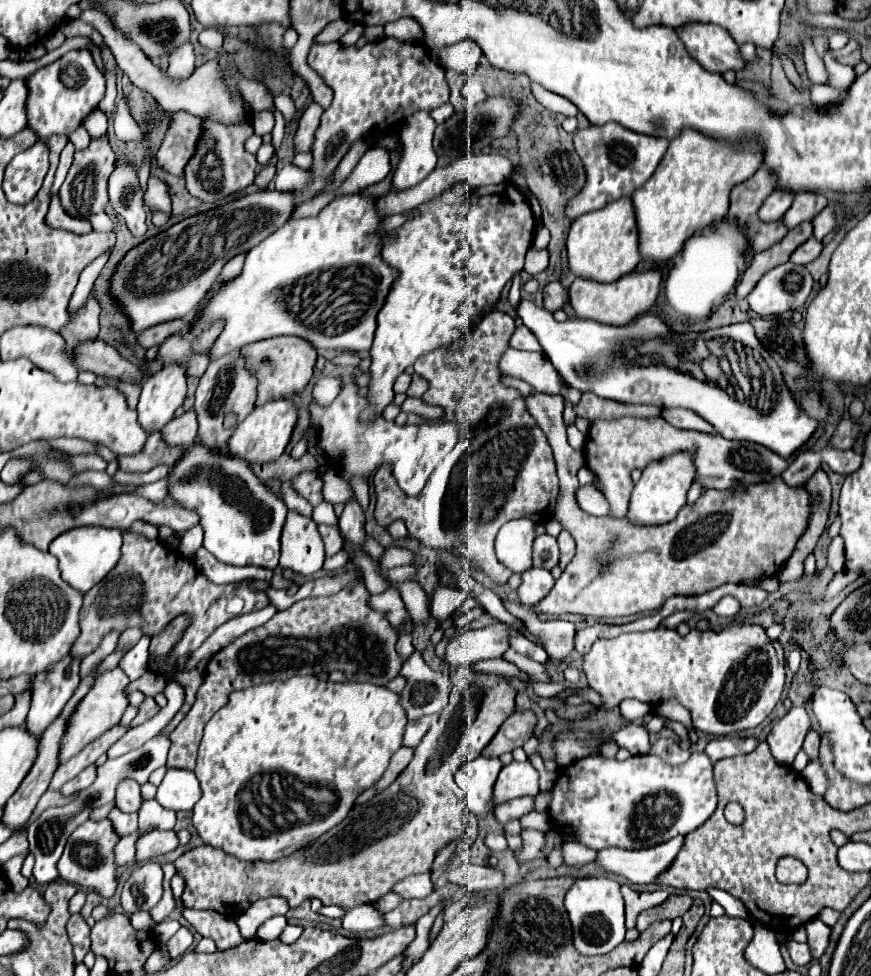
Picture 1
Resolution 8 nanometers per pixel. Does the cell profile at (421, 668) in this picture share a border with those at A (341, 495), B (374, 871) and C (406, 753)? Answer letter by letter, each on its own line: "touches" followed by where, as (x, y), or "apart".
A: apart
B: touches (449, 694)
C: apart

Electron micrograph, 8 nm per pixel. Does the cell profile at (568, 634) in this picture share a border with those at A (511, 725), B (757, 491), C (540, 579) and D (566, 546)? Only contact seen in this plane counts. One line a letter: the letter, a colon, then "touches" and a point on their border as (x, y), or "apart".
A: apart
B: touches (533, 611)
C: touches (522, 603)
D: apart

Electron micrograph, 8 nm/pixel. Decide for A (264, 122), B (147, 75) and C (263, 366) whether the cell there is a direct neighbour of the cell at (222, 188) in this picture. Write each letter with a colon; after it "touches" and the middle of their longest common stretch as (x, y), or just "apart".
A: touches (252, 126)
B: touches (222, 122)
C: apart

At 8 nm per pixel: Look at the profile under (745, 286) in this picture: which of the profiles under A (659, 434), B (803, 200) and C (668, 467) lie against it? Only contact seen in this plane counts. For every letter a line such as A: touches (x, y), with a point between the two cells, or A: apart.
A: apart
B: touches (801, 223)
C: apart

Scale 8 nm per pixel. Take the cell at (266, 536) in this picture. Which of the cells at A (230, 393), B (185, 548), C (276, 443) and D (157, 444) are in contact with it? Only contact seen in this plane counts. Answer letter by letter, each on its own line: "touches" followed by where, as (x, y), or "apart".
A: touches (208, 446)
B: touches (203, 533)
C: touches (239, 457)
D: touches (177, 460)

